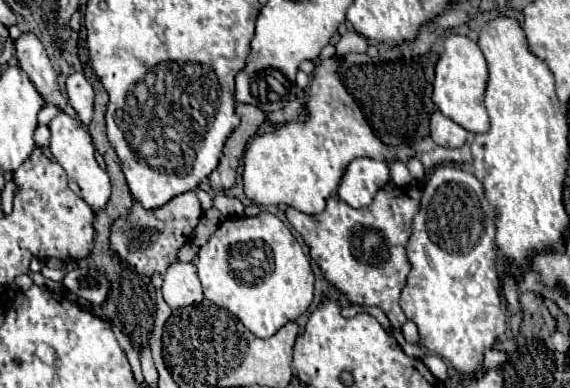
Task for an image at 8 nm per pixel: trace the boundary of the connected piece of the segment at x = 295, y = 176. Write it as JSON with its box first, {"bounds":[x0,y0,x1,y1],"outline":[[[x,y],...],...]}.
{"bounds":[243,55,415,213],"outline":[[[339,55],[323,59],[309,87],[307,119],[291,121],[265,135],[255,135],[243,157],[245,195],[257,205],[289,205],[301,213],[321,213],[325,201],[337,191],[347,165],[357,157],[377,161],[409,161],[415,157],[411,145],[391,147],[381,143],[371,131],[361,107],[347,93],[337,73]]]}

